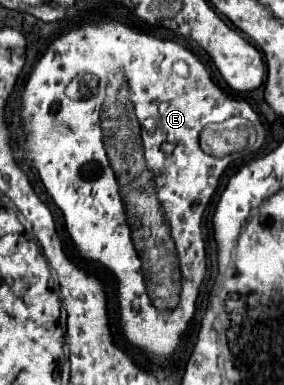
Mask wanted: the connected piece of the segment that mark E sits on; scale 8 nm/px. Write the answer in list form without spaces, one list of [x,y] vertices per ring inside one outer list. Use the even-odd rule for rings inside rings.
[[[98,18],[84,20],[60,34],[42,54],[38,64],[32,68],[22,90],[20,128],[26,134],[26,150],[30,154],[32,164],[38,168],[44,188],[64,214],[66,230],[72,242],[86,260],[104,266],[116,276],[120,326],[126,340],[132,346],[156,358],[170,358],[180,346],[182,336],[186,334],[188,324],[196,312],[196,300],[207,273],[206,237],[203,232],[202,214],[216,192],[226,166],[236,156],[243,156],[243,151],[248,152],[248,148],[251,147],[252,152],[256,152],[266,142],[266,128],[262,126],[260,116],[252,110],[252,106],[246,100],[230,98],[214,82],[209,68],[188,47],[172,40],[158,40],[156,36],[140,32],[138,28],[122,20]],[[176,62],[184,62],[186,70],[178,72],[174,68]],[[108,142],[140,142],[140,146],[144,146],[144,158],[154,174],[158,202],[164,210],[166,222],[170,224],[170,236],[176,244],[178,262],[182,270],[180,304],[170,314],[158,312],[152,306],[150,294],[146,292],[142,260],[138,258],[136,244],[132,242],[132,230],[126,220],[126,208],[120,204],[120,188],[116,174],[106,156]]]

